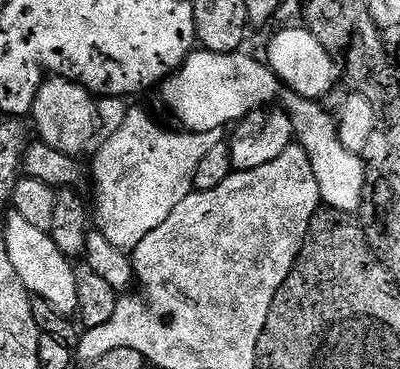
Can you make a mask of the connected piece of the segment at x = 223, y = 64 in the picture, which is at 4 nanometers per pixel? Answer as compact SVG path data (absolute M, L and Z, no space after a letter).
M307 26L300 28L284 28L268 44L268 64L276 71L270 70L266 65L246 54L238 52L206 52L194 50L184 60L183 65L176 69L167 79L161 81L159 90L165 106L173 116L182 124L181 127L193 132L219 131L220 126L229 127L239 123L242 117L250 112L261 111L267 106L272 106L282 94L282 83L288 88L293 88L302 98L296 94L288 94L284 98L285 113L292 127L297 145L303 149L310 158L310 164L314 171L314 178L318 181L318 190L321 201L330 208L338 209L345 214L357 213L363 204L365 187L365 170L363 159L355 152L346 150L339 136L336 134L335 125L326 114L325 110L312 100L324 96L332 88L332 83L338 80L338 65L326 54L322 42L314 38L314 34Z

